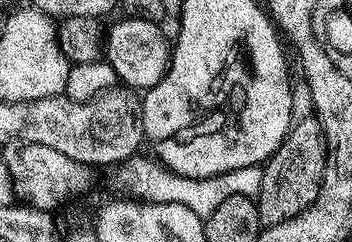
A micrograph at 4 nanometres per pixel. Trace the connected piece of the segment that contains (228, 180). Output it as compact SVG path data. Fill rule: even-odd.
M137 155L129 157L121 168L122 181L128 187L131 196L138 201L153 201L154 203L182 203L182 207L190 207L194 215L209 217L214 210L230 199L230 195L246 195L255 199L262 187L263 168L258 165L242 167L238 171L230 171L213 177L183 177L173 173L167 165L160 164L159 160L151 156ZM152 160L152 161L151 161Z

